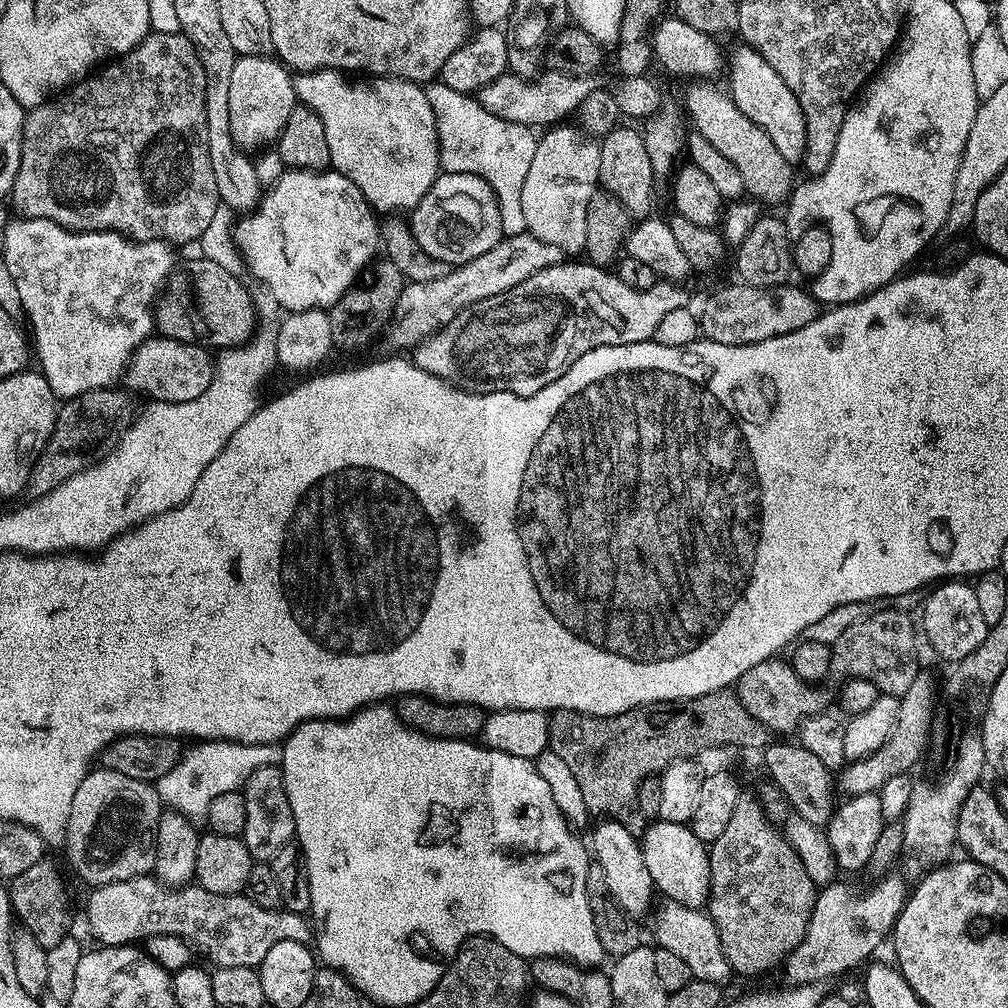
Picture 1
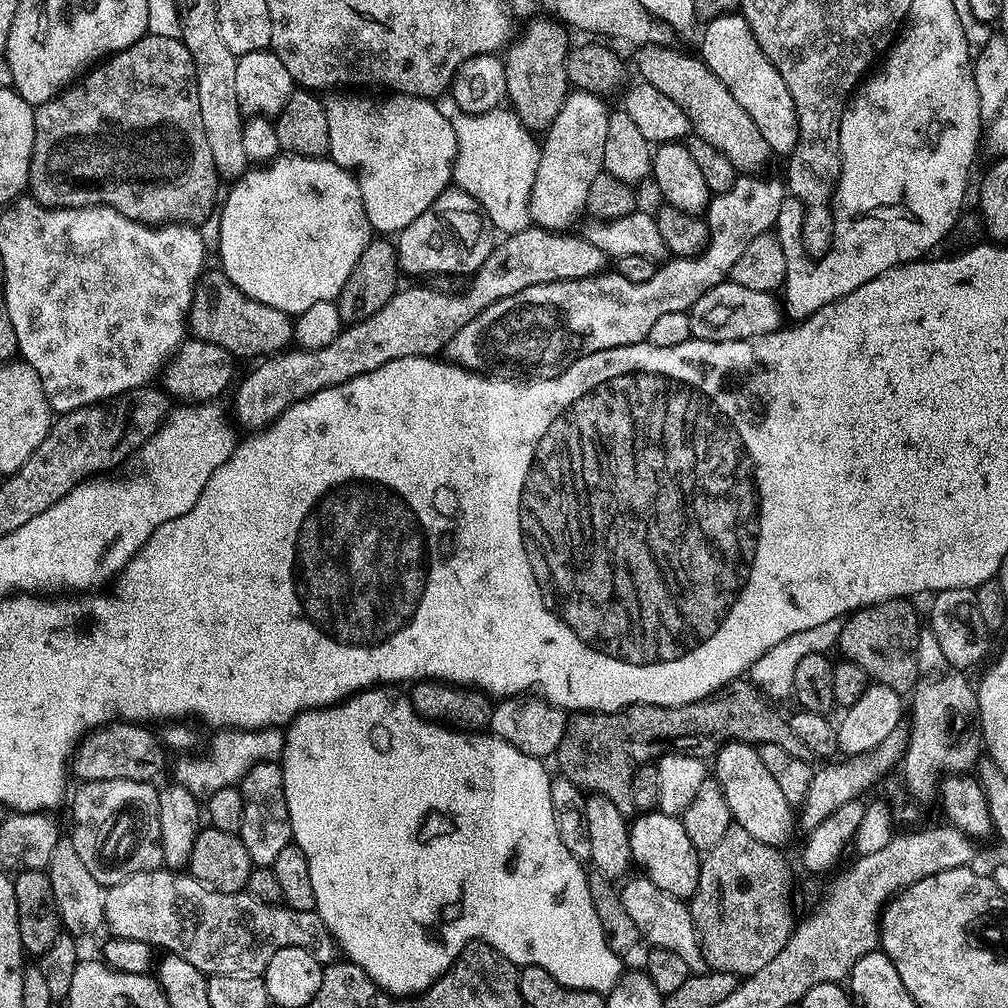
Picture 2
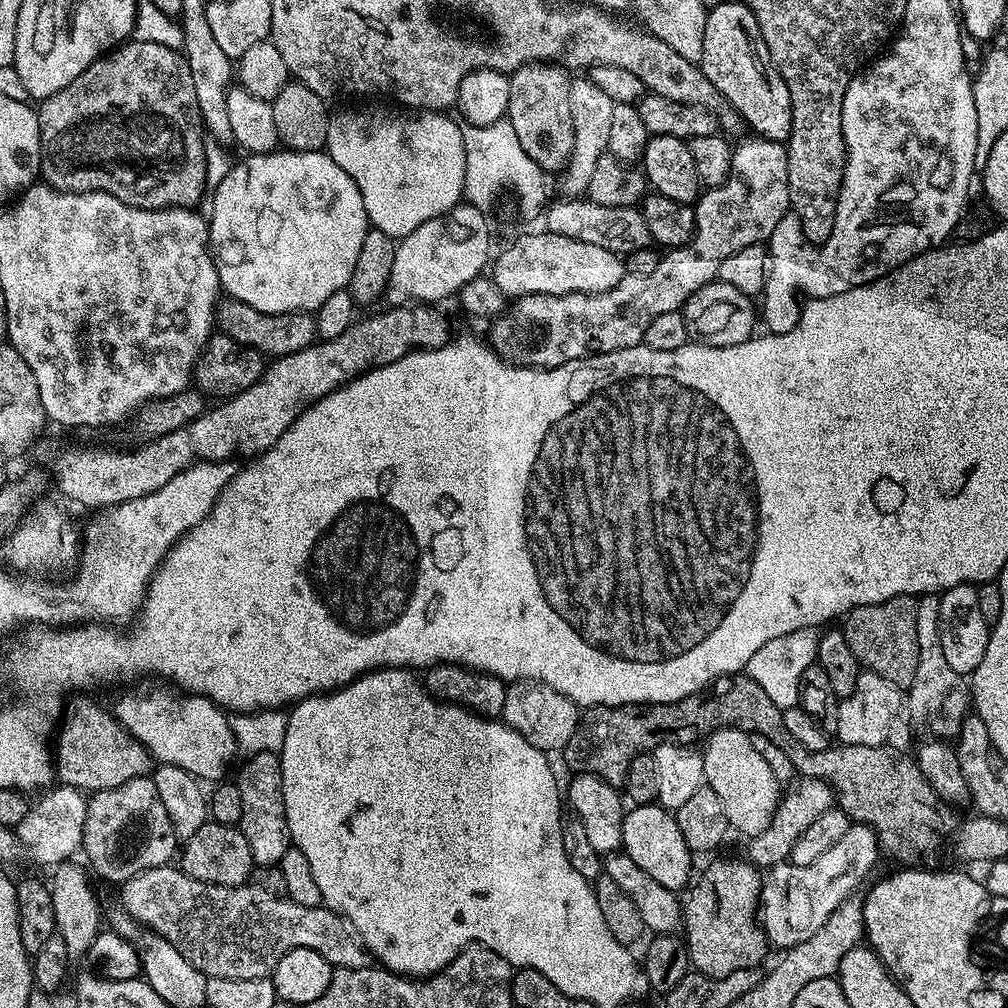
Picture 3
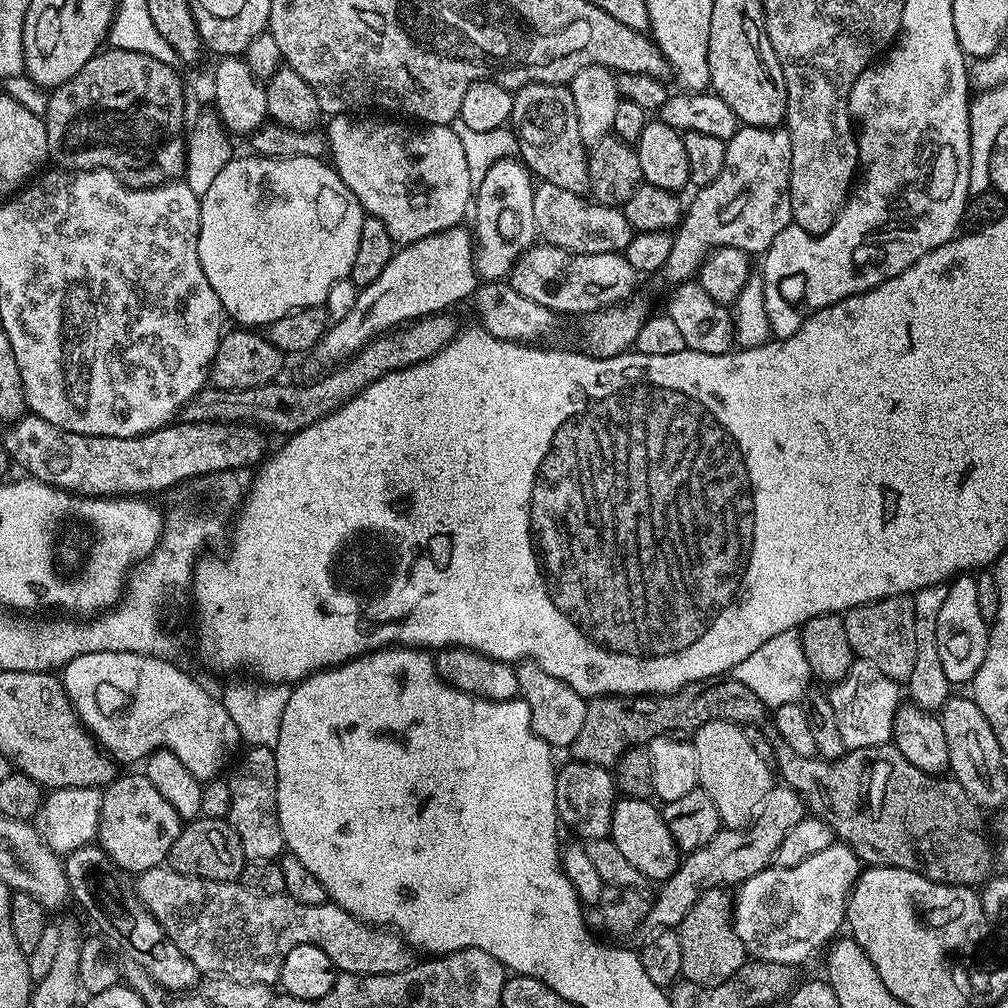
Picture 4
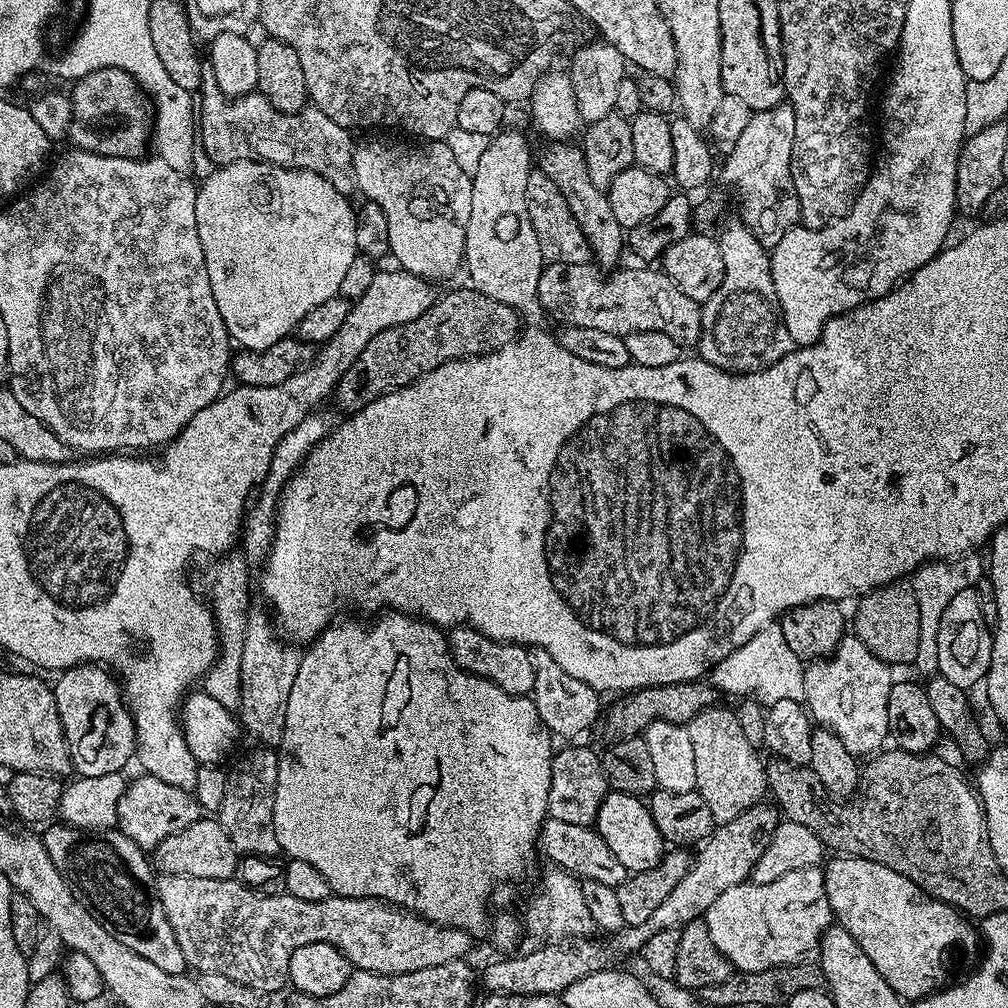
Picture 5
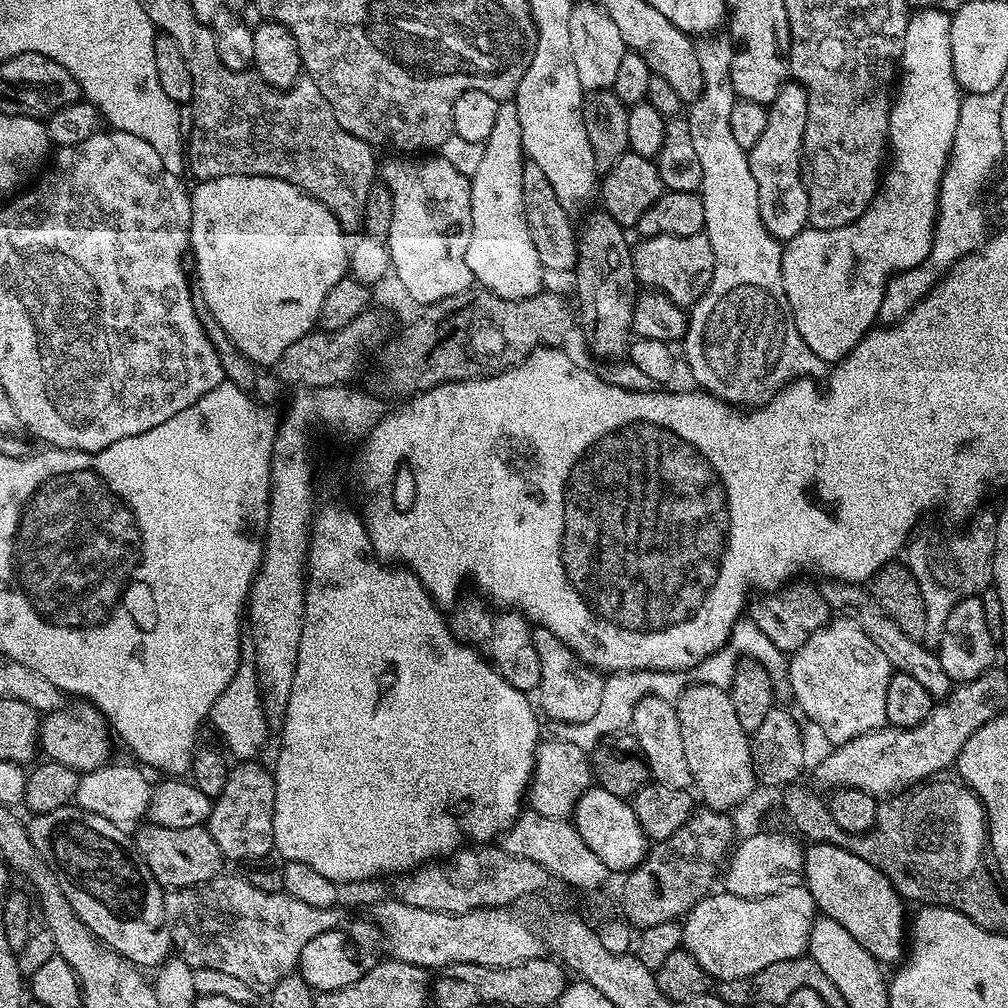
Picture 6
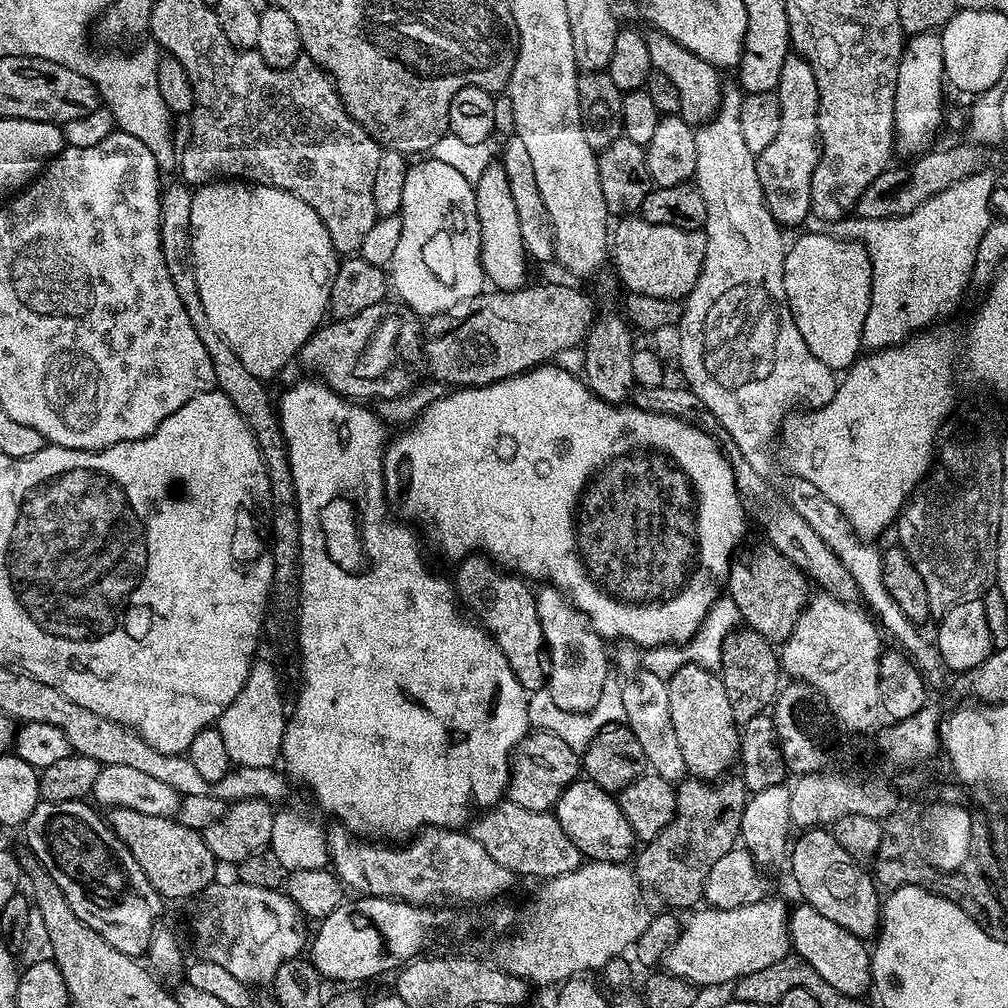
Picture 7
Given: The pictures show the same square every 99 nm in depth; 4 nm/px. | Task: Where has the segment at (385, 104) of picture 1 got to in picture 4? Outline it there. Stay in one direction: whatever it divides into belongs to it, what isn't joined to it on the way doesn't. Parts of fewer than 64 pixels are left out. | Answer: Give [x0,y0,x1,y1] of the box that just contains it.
[326,115,474,242]

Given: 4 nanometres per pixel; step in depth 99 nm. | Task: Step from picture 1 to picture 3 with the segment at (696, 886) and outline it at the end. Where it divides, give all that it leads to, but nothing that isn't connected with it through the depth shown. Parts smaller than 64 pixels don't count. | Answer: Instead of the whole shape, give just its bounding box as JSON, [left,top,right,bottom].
[622,803,694,890]

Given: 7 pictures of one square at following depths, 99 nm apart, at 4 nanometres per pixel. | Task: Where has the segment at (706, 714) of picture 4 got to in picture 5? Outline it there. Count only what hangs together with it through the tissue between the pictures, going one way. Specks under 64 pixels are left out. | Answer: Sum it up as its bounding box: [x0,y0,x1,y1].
[606,680,718,737]

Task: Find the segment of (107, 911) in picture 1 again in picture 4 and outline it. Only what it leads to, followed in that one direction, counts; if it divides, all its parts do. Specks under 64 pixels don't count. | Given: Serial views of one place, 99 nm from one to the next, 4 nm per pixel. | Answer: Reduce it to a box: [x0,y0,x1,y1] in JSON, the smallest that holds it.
[135,866,414,985]

